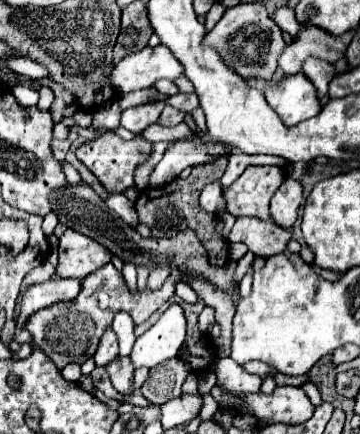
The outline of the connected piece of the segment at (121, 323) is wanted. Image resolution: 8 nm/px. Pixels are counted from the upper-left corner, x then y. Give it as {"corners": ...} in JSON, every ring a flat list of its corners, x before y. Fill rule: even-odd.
{"corners":[[118,311,118,313,114,315,112,327,116,329,116,335,118,335,118,341,120,341,120,355,122,355,122,357,130,355,132,345,134,345,134,341,136,341,132,317,130,317,126,311]]}

